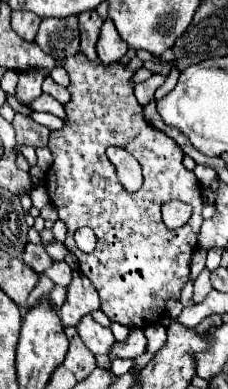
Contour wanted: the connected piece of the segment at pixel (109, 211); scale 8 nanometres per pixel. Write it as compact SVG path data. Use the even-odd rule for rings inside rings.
M77 53L73 57L67 57L63 63L65 71L71 77L69 93L71 101L65 105L69 125L65 125L59 131L53 131L49 137L49 151L53 153L53 165L45 175L45 187L49 193L51 203L55 205L59 219L67 223L67 241L65 247L77 255L79 259L79 271L93 283L93 287L99 293L101 299L101 311L111 319L127 327L149 327L157 323L165 313L165 301L167 299L179 299L179 293L183 285L189 279L189 265L191 255L197 249L197 235L199 227L203 223L201 209L201 187L193 171L187 171L183 167L183 151L181 147L169 139L165 133L153 129L143 115L143 107L137 103L133 95L133 71L123 67L121 63L113 67L105 67L99 61L89 61L83 53ZM109 145L123 147L129 151L143 169L143 185L137 193L127 193L121 183L117 181L115 169L109 163L105 149ZM177 199L183 203L189 203L193 207L191 219L179 227L179 229L167 229L167 225L161 219L161 207L163 203ZM79 227L91 227L97 235L97 249L93 253L83 253L75 245L75 231Z

